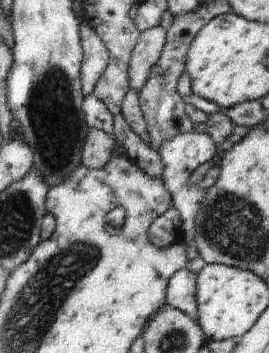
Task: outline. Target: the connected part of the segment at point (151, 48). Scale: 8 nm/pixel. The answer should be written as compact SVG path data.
M161 25L139 33L137 44L133 47L128 66L128 81L130 89L139 92L147 83L153 65L157 63L163 47L167 43L166 31Z

